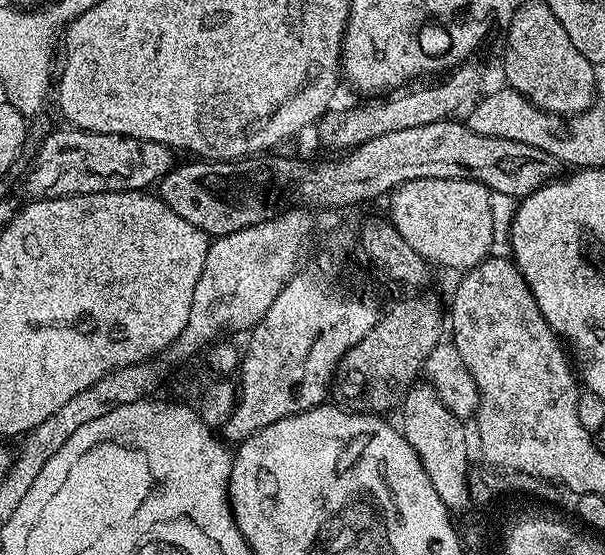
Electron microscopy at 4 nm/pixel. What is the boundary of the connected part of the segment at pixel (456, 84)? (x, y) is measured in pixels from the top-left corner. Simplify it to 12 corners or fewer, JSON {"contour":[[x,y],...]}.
{"contour":[[465,62],[437,88],[377,108],[325,112],[321,142],[353,150],[394,130],[449,119],[481,91]]}

